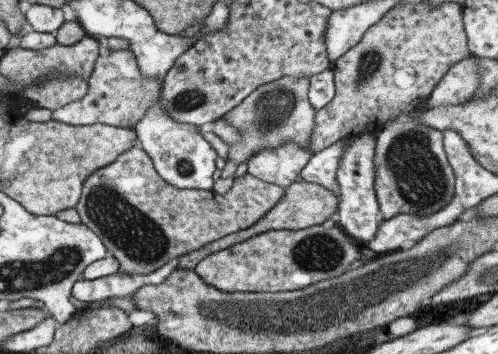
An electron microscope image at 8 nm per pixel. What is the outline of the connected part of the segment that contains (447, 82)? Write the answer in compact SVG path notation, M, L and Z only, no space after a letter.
M472 55L451 65L427 97L423 110L445 105L456 105L465 102L474 94L478 85L480 68Z

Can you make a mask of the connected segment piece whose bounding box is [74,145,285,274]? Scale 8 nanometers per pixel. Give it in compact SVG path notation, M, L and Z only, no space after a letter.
M134 145L122 152L111 164L94 170L82 184L81 195L74 206L80 223L92 230L107 249L107 254L119 261L118 271L125 274L149 274L170 258L186 255L226 234L249 228L283 197L284 188L249 173L235 177L225 194L209 190L177 189L165 182L153 168L149 155Z

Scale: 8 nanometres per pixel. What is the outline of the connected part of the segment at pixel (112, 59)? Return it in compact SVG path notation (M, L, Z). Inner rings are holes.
M109 50L105 56L98 56L87 82L85 96L52 110L51 119L75 126L97 124L133 129L134 124L144 117L145 111L158 100L161 85L155 77L142 77L129 50Z

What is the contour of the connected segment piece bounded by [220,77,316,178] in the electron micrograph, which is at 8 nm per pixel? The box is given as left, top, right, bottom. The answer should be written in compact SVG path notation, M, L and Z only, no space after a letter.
M281 77L259 85L252 90L239 104L228 110L221 117L226 123L234 126L242 139L228 145L228 158L225 166L221 169L220 178L233 177L233 172L240 162L245 162L251 154L261 149L274 149L284 142L302 146L309 154L313 152L308 148L310 132L314 127L316 111L308 101L309 77Z

